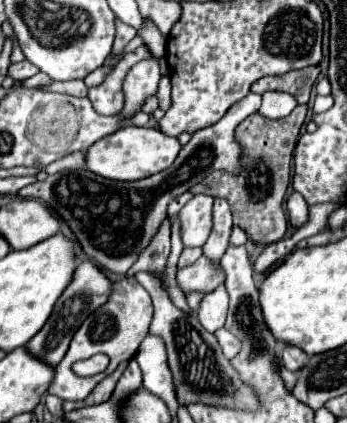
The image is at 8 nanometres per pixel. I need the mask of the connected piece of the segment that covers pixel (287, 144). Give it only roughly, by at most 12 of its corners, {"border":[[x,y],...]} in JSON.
{"border":[[308,105],[246,117],[238,177],[210,173],[190,193],[222,197],[254,245],[286,233],[282,199]]}

